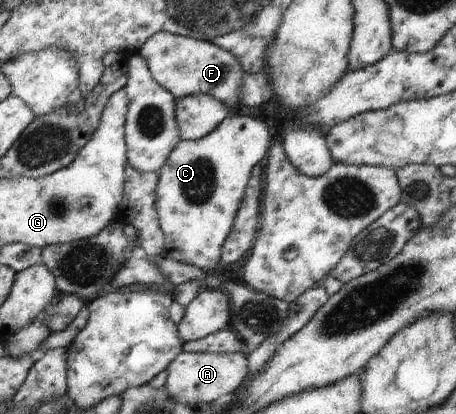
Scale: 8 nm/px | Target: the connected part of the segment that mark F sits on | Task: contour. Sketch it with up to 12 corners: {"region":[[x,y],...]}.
{"region":[[159,31],[138,53],[175,98],[242,106],[230,51]]}

